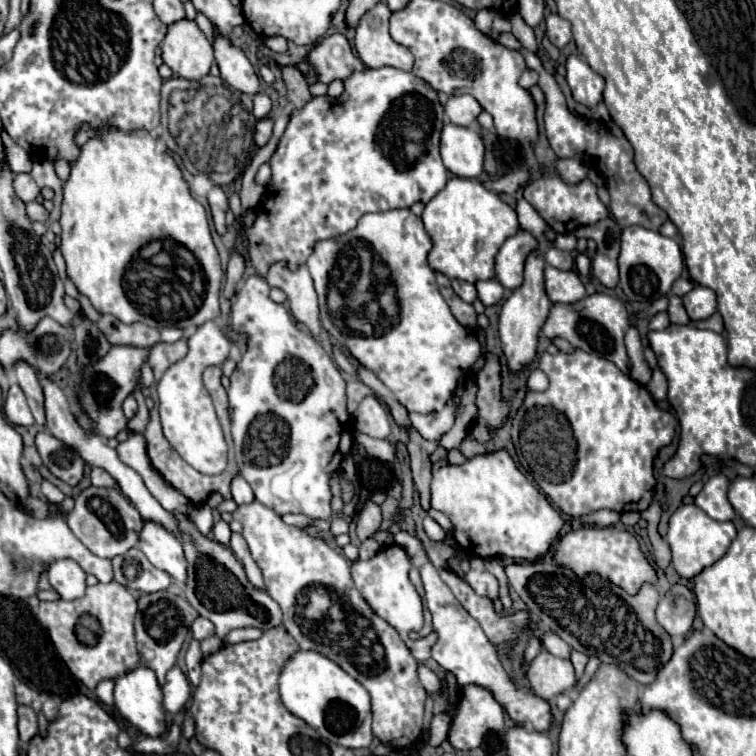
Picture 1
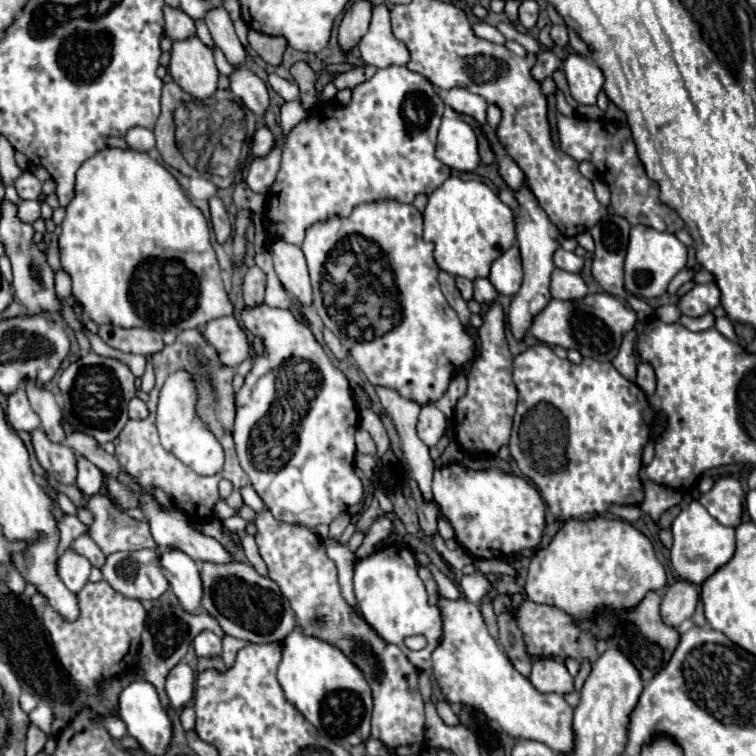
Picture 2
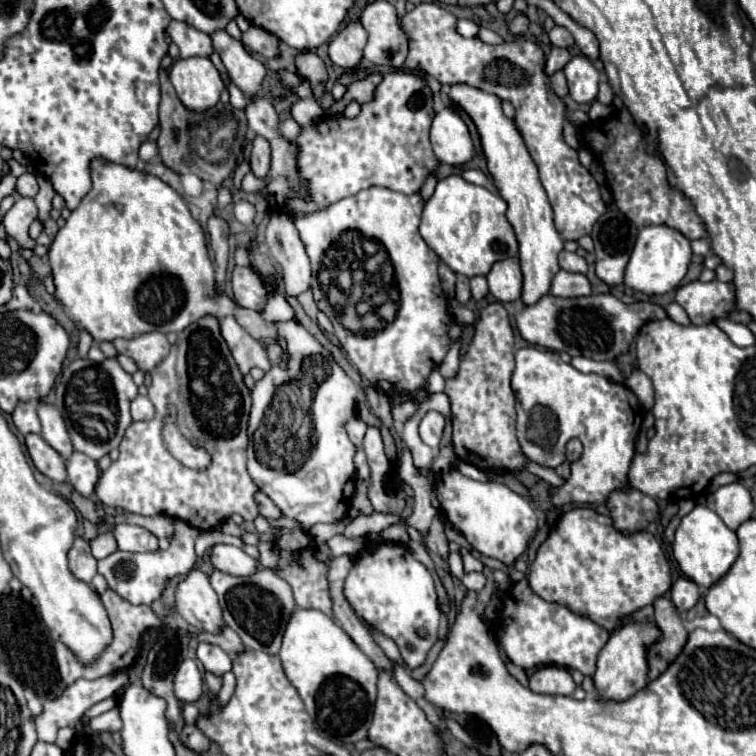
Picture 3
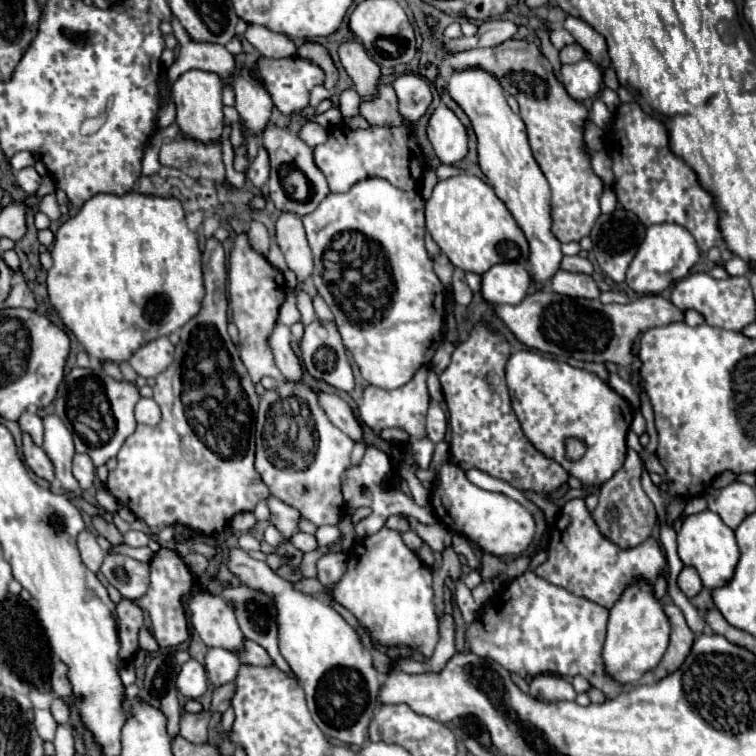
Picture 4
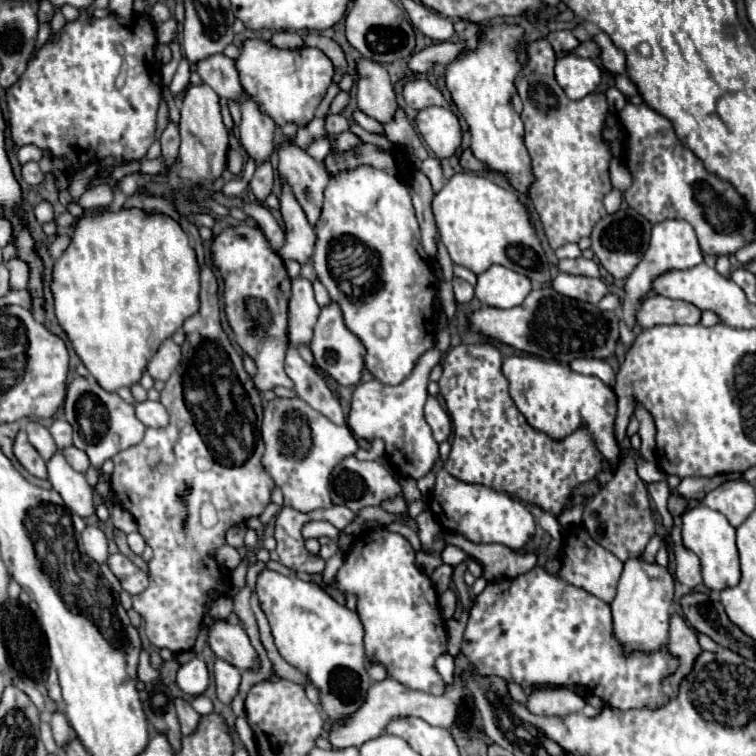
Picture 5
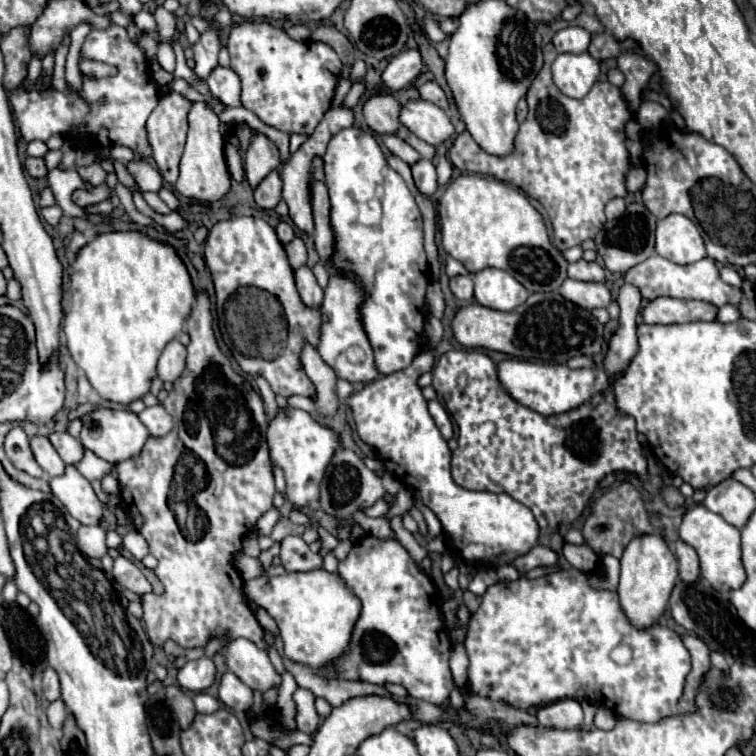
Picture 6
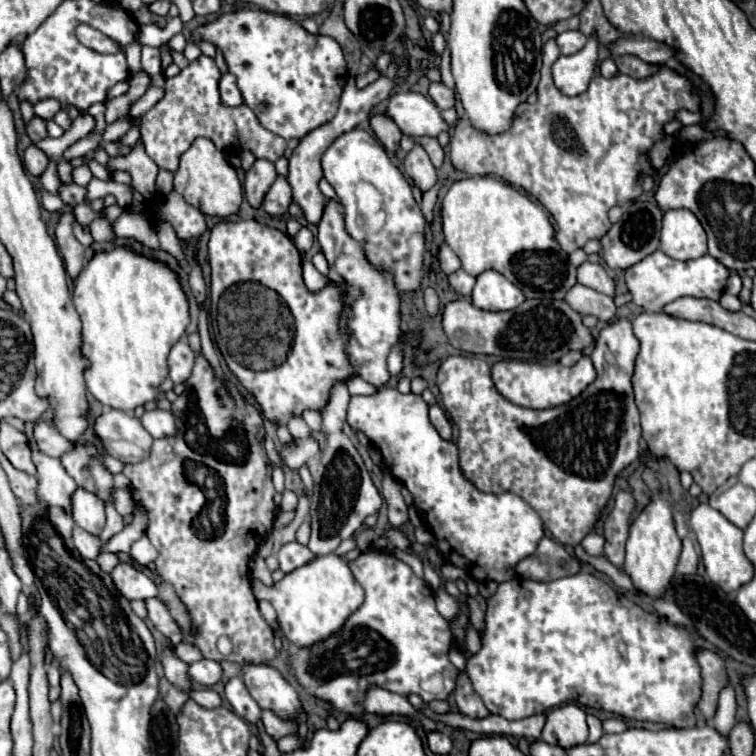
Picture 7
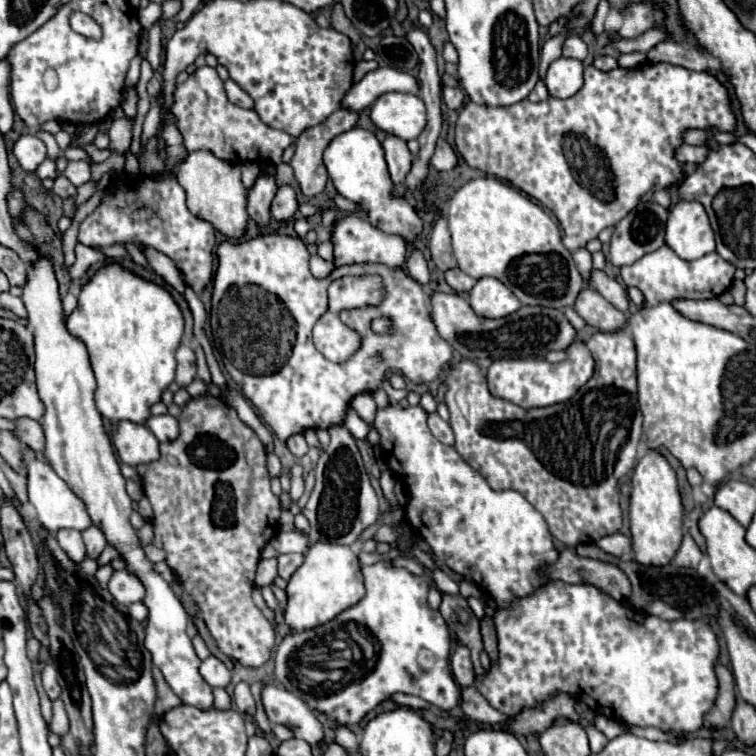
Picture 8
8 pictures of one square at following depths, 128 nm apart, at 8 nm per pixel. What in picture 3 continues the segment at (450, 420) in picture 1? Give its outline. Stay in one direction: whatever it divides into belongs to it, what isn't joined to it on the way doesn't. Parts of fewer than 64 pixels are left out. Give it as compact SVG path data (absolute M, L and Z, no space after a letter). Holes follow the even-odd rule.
M430 410L424 414L424 418L420 420L418 432L424 444L428 444L430 448L438 448L440 446L440 438L442 438L442 430L444 430L444 416L436 410Z

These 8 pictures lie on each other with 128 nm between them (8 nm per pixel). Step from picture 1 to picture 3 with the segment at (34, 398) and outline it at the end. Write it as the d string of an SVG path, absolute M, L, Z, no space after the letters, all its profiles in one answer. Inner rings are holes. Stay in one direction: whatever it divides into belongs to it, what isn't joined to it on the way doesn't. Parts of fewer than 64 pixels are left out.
M46 402L38 404L38 418L42 422L42 438L66 460L72 456L74 448L72 448L72 440L68 436L64 418L60 416L60 412Z

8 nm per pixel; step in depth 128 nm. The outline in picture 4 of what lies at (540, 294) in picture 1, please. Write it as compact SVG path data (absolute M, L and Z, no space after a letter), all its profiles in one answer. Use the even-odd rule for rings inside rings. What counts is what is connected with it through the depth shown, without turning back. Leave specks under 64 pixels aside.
M466 68L454 72L446 90L472 122L478 138L478 164L488 182L494 186L498 198L506 204L518 226L524 230L530 244L532 278L536 280L538 288L542 288L560 268L562 250L560 242L550 232L550 188L532 156L524 122L510 110L500 82L482 68Z

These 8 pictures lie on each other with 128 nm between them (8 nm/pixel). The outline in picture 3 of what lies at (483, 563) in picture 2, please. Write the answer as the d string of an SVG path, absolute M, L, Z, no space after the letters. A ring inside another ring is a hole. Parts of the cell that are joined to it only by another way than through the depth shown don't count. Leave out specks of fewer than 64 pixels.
M462 552L462 564L464 564L466 574L468 572L482 572L482 568L484 568L484 564L478 558L474 558L470 552Z

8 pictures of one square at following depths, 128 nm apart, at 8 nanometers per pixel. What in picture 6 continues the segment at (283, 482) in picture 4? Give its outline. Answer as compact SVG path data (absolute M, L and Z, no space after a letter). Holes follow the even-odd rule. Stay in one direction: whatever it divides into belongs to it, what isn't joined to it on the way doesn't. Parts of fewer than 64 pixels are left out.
M292 408L290 412L280 410L280 414L268 426L268 446L270 458L276 462L286 476L286 496L296 508L310 506L318 500L318 484L324 476L324 470L334 454L340 448L338 434L330 428L320 426L314 416L304 410Z

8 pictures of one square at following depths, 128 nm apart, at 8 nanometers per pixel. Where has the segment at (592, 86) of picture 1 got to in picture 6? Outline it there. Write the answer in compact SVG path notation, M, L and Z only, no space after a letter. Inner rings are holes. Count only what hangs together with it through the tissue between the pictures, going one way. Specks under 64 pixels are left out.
M588 52L558 54L552 64L554 84L560 88L562 94L570 98L584 98L598 80L598 74L600 66L592 56L588 56Z

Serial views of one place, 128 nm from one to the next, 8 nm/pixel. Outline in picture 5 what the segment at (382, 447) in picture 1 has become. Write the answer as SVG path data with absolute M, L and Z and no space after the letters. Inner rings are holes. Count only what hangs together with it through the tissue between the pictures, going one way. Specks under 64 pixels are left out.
M288 346L286 374L292 378L294 390L296 390L298 398L302 398L304 402L308 402L314 410L322 412L334 424L338 424L338 426L346 424L346 418L342 414L342 408L340 408L338 400L328 390L326 382L316 374L316 370L312 366L308 366L300 358L300 354L298 354L298 350L294 346Z

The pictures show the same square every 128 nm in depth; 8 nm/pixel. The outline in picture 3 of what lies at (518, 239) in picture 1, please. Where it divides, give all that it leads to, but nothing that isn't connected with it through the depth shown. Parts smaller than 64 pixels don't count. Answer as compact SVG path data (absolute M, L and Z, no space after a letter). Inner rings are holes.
M508 258L496 262L486 276L490 294L498 302L514 302L522 294L522 272L518 258Z

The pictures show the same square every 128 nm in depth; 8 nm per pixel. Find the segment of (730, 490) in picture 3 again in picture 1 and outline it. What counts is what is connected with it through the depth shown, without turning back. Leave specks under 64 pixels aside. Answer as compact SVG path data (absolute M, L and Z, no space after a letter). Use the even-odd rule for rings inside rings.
M724 474L712 476L704 484L702 492L694 498L696 506L700 506L714 520L720 520L720 522L732 520L736 516L736 512L734 512L732 504L728 502L728 486L730 486L730 480Z

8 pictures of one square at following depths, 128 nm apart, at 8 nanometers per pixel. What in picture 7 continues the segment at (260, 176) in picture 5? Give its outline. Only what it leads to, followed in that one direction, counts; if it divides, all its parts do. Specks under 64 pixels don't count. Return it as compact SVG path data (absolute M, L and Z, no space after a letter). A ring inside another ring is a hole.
M278 176L276 182L272 184L272 188L268 190L268 194L264 196L262 208L270 216L282 216L288 212L290 202L292 202L292 188L284 176Z

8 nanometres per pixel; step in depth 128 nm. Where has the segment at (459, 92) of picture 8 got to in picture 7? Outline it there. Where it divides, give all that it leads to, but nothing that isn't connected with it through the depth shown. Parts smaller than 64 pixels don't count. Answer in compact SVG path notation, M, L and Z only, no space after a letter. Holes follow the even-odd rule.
M438 82L438 84L430 84L430 96L432 96L432 100L436 102L436 106L438 108L452 108L454 104L456 104L456 94L454 94L454 90L450 90L448 86L444 86L442 82Z

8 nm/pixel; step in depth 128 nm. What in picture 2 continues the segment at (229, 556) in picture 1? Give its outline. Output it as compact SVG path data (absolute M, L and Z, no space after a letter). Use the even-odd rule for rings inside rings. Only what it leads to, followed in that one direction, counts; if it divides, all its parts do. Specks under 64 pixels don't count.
M230 562L230 564L202 564L202 582L204 582L204 600L202 608L214 616L226 634L256 642L256 644L272 644L284 642L284 638L294 630L296 616L282 596L278 584L268 576L260 576L250 564Z

